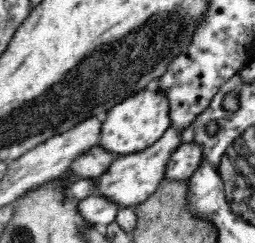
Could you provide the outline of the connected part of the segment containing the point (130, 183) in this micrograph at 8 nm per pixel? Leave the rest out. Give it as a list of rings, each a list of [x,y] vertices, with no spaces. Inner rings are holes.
[[[171,127],[165,131],[161,139],[147,149],[134,154],[117,156],[111,163],[109,171],[105,171],[101,177],[97,177],[98,191],[94,195],[111,198],[111,200],[123,204],[123,207],[135,207],[138,203],[145,201],[165,180],[163,177],[165,177],[167,161],[171,159],[171,153],[181,144],[182,131]]]

